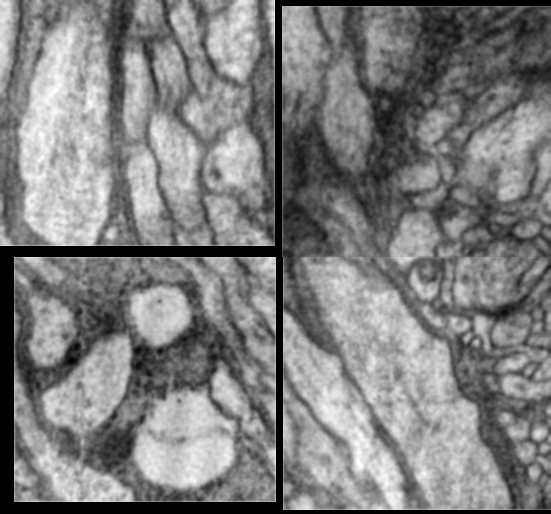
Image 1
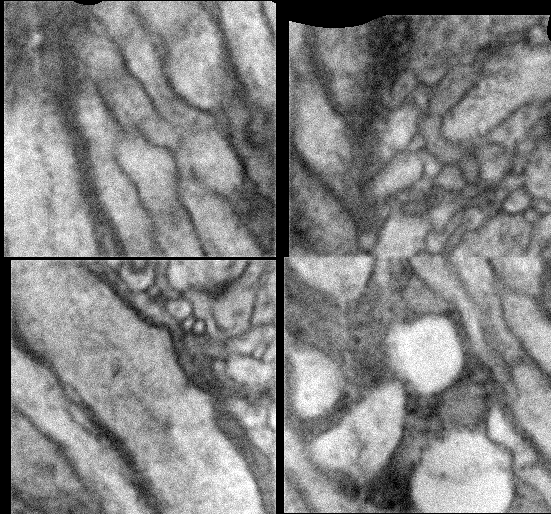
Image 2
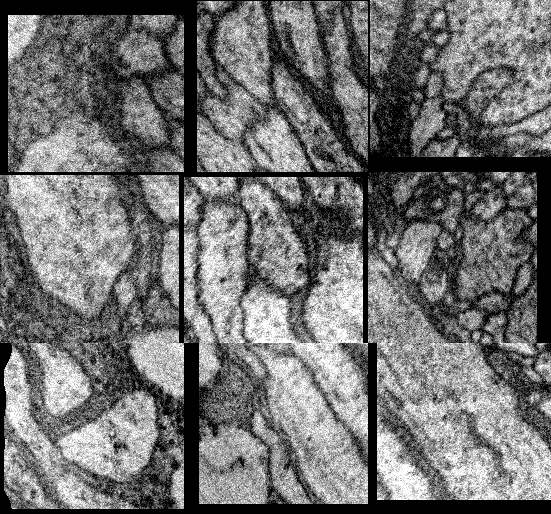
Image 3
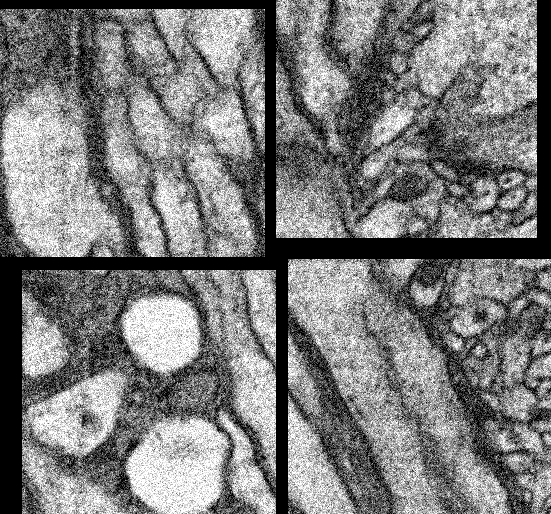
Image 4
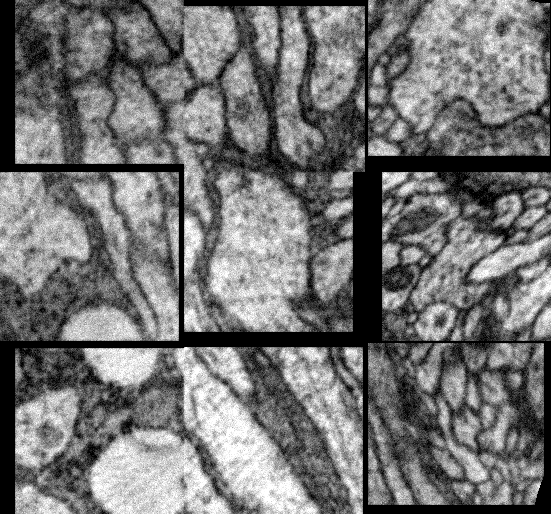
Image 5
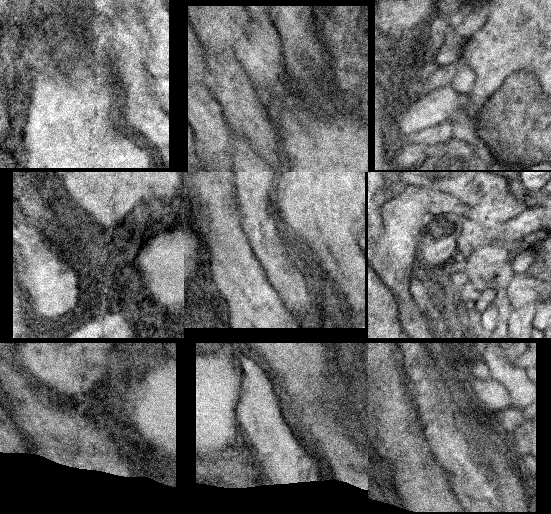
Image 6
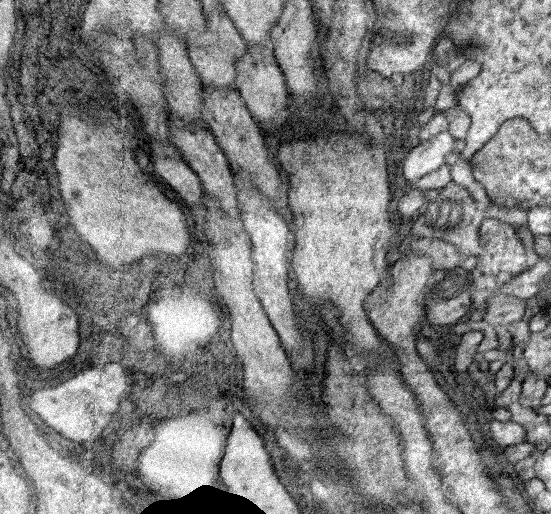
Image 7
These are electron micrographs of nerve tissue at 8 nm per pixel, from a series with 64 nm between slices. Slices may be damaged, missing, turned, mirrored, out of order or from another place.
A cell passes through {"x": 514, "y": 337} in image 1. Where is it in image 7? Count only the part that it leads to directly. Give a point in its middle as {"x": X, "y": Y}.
{"x": 534, "y": 387}

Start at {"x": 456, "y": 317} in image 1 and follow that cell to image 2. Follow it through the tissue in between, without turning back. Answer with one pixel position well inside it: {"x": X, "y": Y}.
{"x": 180, "y": 308}

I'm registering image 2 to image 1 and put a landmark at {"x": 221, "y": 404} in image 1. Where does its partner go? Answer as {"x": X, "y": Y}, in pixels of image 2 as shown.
{"x": 497, "y": 441}

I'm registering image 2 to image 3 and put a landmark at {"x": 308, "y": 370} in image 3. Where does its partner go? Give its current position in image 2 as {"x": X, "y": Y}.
{"x": 544, "y": 374}

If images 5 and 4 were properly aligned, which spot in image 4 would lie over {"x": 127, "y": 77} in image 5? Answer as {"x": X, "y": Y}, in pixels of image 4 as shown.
{"x": 134, "y": 80}

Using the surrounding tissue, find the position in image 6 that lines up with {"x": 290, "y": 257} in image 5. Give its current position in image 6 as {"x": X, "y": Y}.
{"x": 360, "y": 197}

